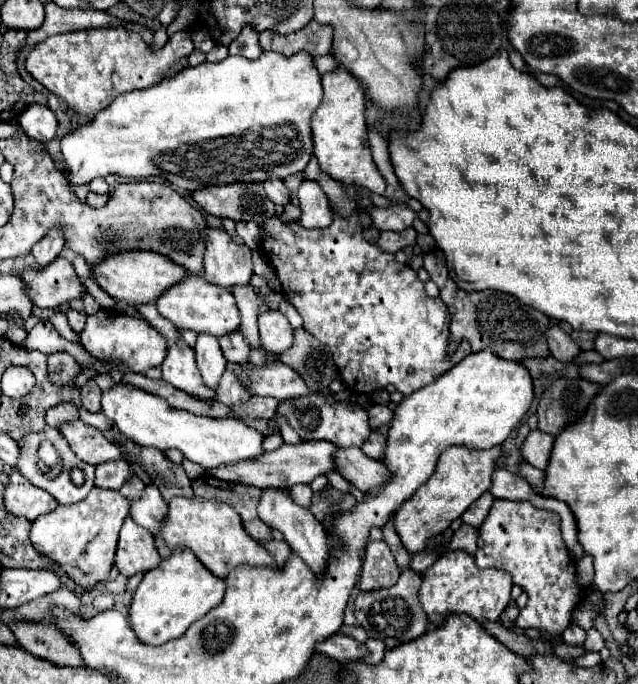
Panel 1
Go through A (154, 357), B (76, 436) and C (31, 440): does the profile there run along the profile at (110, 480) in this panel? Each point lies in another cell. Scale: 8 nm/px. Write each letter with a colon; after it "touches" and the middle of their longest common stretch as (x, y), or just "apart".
A: apart
B: touches (108, 460)
C: touches (94, 476)

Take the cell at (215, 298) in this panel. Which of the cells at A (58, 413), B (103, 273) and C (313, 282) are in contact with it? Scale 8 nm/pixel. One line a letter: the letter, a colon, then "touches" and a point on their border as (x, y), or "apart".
A: apart
B: touches (170, 287)
C: apart

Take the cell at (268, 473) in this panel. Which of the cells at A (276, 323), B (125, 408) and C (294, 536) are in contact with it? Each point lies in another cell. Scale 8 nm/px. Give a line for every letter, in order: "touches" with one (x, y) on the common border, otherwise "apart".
A: apart
B: touches (236, 463)
C: touches (276, 487)

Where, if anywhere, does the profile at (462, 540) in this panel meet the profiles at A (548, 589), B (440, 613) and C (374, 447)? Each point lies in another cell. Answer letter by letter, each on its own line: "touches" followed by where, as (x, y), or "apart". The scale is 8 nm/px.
A: touches (478, 541)
B: touches (462, 551)
C: apart

